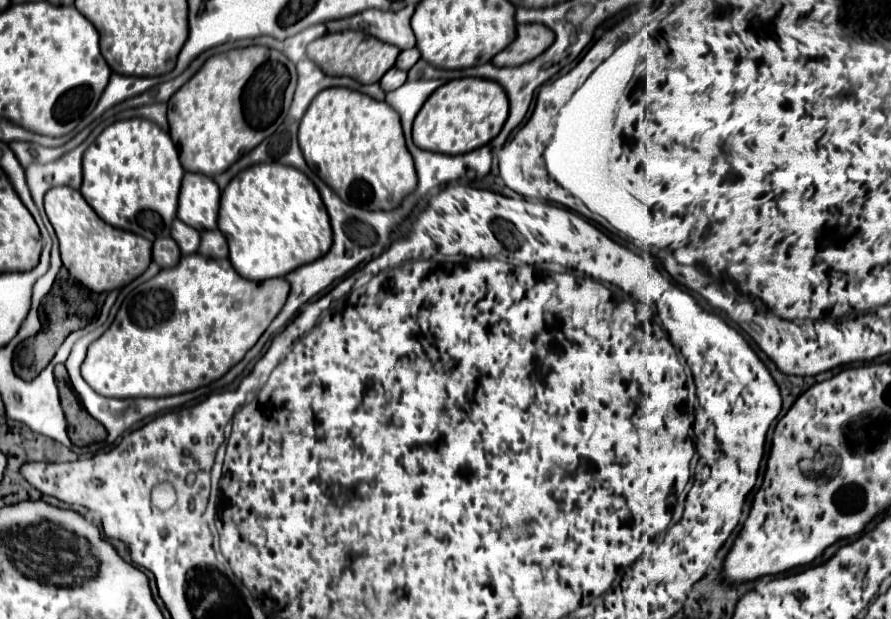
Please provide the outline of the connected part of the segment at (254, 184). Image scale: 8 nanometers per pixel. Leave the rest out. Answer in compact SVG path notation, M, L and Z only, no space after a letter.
M255 164L241 170L223 190L219 230L229 244L229 260L239 276L267 280L285 276L329 252L333 234L315 184L297 168Z

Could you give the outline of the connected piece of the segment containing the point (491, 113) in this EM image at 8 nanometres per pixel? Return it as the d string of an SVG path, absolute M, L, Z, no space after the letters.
M459 78L443 84L427 98L413 120L413 142L431 152L467 154L489 144L503 128L509 114L507 94L499 84L485 78Z

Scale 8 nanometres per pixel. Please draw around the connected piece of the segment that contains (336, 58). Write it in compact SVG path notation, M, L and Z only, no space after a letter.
M345 30L345 32L337 32L337 34L325 34L307 46L307 58L313 60L327 76L349 76L361 84L379 82L381 76L389 68L393 68L399 52L401 50L397 46L385 44L385 42L381 42L369 34L353 32L353 30Z

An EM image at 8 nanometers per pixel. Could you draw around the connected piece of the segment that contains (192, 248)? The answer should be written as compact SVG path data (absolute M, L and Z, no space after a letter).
M175 220L175 224L171 226L171 238L179 244L181 252L187 256L187 254L193 254L197 252L199 248L199 242L201 242L201 236L195 228L183 224L181 220Z

